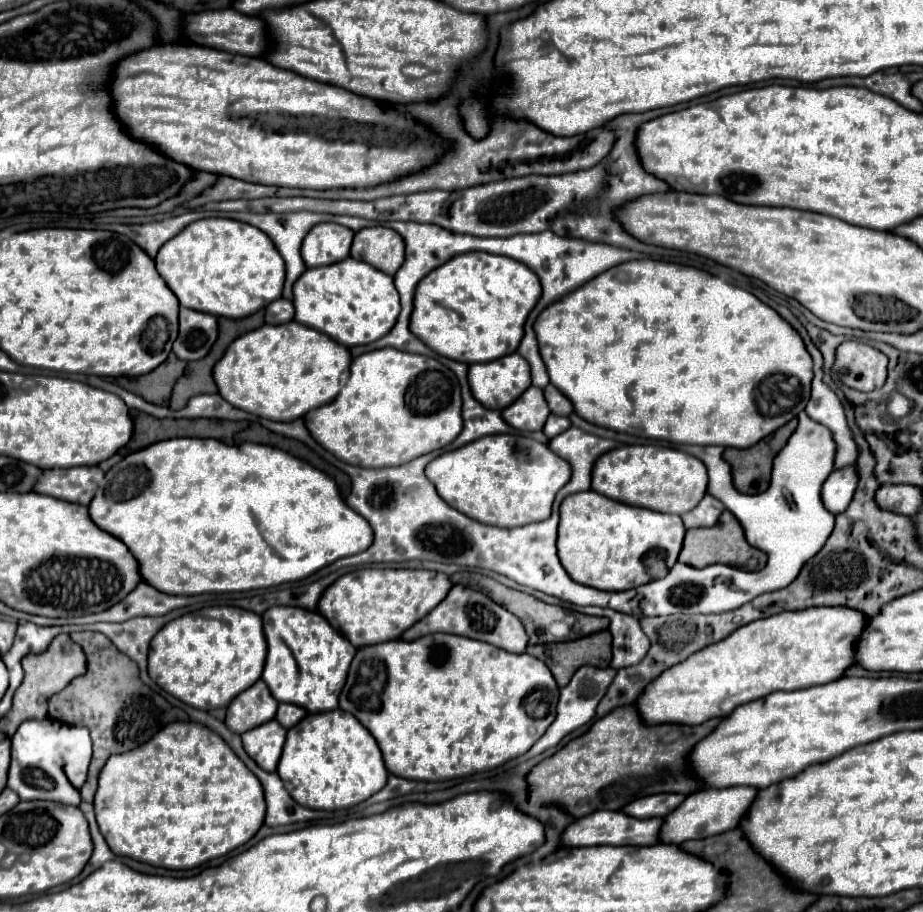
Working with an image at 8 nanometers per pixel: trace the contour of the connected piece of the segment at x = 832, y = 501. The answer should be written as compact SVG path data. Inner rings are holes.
M852 465L832 471L822 485L822 497L820 497L822 505L834 515L844 513L844 509L852 501L856 485L858 485L858 475Z

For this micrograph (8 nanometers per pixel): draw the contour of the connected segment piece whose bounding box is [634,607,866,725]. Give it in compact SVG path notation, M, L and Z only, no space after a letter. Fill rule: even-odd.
M816 607L796 613L788 611L772 615L768 619L752 621L736 629L724 641L712 643L708 649L700 649L700 653L688 657L688 661L666 669L660 677L656 677L652 685L648 685L648 689L644 689L634 705L636 709L640 709L640 717L644 717L648 725L660 725L660 721L676 721L676 725L700 725L714 717L726 717L738 705L766 697L774 691L792 691L834 681L836 677L842 677L844 669L854 663L854 643L860 637L864 625L866 619L856 609L840 607Z

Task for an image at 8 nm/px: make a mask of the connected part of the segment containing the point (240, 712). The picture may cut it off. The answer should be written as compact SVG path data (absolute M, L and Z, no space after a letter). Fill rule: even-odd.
M258 679L250 689L240 693L228 707L226 725L234 733L244 733L276 717L278 701L272 697L268 685Z

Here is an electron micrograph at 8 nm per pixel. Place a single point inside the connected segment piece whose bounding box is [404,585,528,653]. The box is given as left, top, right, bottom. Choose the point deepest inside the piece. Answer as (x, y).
(465, 611)

